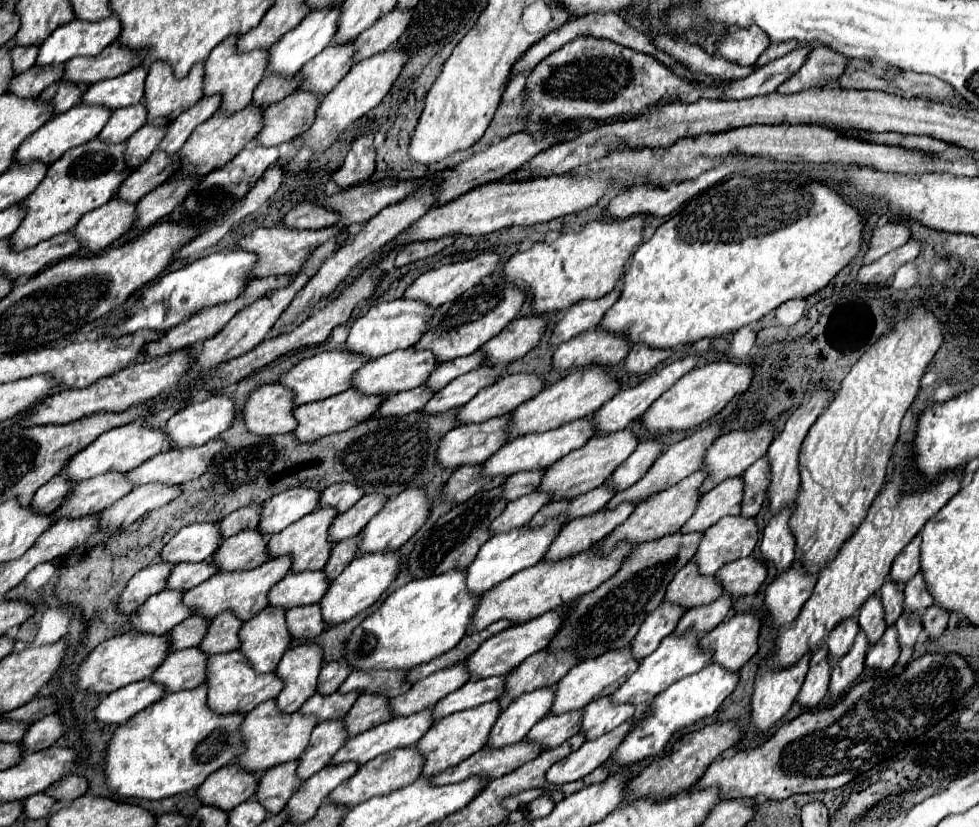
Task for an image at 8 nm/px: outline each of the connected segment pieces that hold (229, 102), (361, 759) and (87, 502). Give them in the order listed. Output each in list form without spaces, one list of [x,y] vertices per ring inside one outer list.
[[[235,36],[227,38],[215,50],[209,54],[209,58],[203,62],[205,66],[205,80],[203,80],[203,96],[221,96],[221,106],[219,110],[225,112],[227,116],[243,110],[245,106],[251,104],[251,94],[255,86],[261,82],[265,76],[265,66],[267,66],[267,52],[265,50],[253,50],[249,54],[235,54]]]
[[[431,708],[429,710],[423,710],[423,712],[417,712],[417,714],[411,714],[411,716],[401,716],[401,718],[393,718],[389,722],[383,722],[355,738],[349,738],[345,742],[345,746],[341,746],[341,750],[331,758],[331,766],[339,766],[339,764],[345,764],[345,762],[357,762],[357,764],[365,764],[373,758],[377,758],[379,754],[387,754],[389,750],[395,750],[395,748],[409,748],[413,746],[427,730],[429,726],[433,724],[433,718],[431,718]]]
[[[121,472],[101,474],[97,478],[77,482],[65,502],[53,512],[53,522],[59,522],[61,518],[73,520],[99,514],[103,508],[111,506],[131,490],[133,486],[129,486],[125,474]]]

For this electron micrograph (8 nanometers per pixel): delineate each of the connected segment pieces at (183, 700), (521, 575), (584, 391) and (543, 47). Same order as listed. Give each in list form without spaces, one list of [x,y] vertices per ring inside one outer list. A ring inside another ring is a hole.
[[[205,684],[183,690],[183,692],[171,692],[165,694],[161,700],[153,702],[145,710],[137,712],[131,720],[127,720],[123,726],[119,726],[105,750],[103,756],[103,774],[107,788],[119,796],[119,798],[141,798],[141,800],[163,800],[181,792],[195,790],[203,784],[203,780],[219,770],[221,766],[229,764],[235,754],[239,752],[241,738],[239,738],[239,724],[243,720],[243,714],[229,714],[229,716],[217,716],[213,714],[205,704],[207,688]]]
[[[621,542],[611,554],[607,556],[593,556],[591,550],[577,554],[573,558],[565,558],[559,562],[537,562],[533,568],[525,568],[517,574],[513,574],[511,578],[499,582],[497,586],[493,586],[491,590],[487,590],[483,594],[483,598],[479,600],[473,620],[467,626],[467,634],[471,634],[473,630],[485,630],[485,626],[497,622],[497,620],[509,620],[511,624],[519,626],[525,624],[545,612],[551,612],[559,606],[565,606],[569,602],[573,602],[575,598],[595,590],[597,586],[601,586],[607,578],[611,578],[619,566],[621,566],[621,558],[625,558],[629,554],[633,546]]]
[[[597,366],[575,370],[567,374],[565,378],[561,378],[559,382],[555,382],[553,386],[543,388],[535,398],[523,402],[509,414],[511,422],[507,426],[507,442],[519,436],[525,436],[525,434],[547,432],[547,430],[553,430],[555,426],[563,426],[573,420],[587,418],[589,414],[599,410],[607,400],[611,400],[617,394],[617,390],[619,390],[617,380]]]
[[[593,12],[593,14],[587,14],[587,16],[581,16],[581,18],[575,18],[575,20],[569,20],[569,22],[565,22],[561,28],[557,28],[557,30],[553,30],[553,32],[549,32],[545,38],[541,38],[539,42],[535,42],[517,62],[515,62],[515,66],[511,68],[511,78],[515,78],[517,74],[521,74],[521,72],[527,72],[527,70],[531,70],[531,68],[535,68],[537,66],[537,62],[541,62],[543,58],[547,58],[551,52],[555,52],[555,50],[559,50],[561,46],[565,46],[567,42],[571,42],[571,40],[575,40],[575,38],[579,38],[579,36],[597,36],[597,38],[609,38],[609,40],[613,40],[613,42],[617,42],[617,44],[621,44],[621,46],[629,46],[629,48],[633,48],[633,50],[639,50],[639,52],[645,52],[645,54],[651,54],[651,56],[655,56],[657,60],[661,60],[663,64],[667,64],[669,68],[673,68],[677,62],[669,56],[669,54],[665,54],[665,52],[661,52],[661,50],[657,50],[655,46],[653,46],[653,42],[647,38],[647,36],[643,36],[641,32],[637,32],[635,28],[631,28],[627,22],[623,22],[621,18],[619,18],[619,14],[617,12]]]

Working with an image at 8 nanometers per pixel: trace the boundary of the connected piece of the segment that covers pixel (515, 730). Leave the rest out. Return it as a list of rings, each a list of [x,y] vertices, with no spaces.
[[[539,688],[519,696],[491,728],[485,748],[503,748],[521,742],[525,734],[549,712],[553,702],[553,688]]]

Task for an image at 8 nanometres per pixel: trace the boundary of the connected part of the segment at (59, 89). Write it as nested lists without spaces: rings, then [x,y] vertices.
[[[55,82],[51,88],[41,92],[39,100],[41,102],[51,102],[53,112],[61,114],[61,112],[67,112],[71,106],[75,106],[79,102],[85,88],[87,86],[75,86],[75,84],[69,84],[69,82]]]

